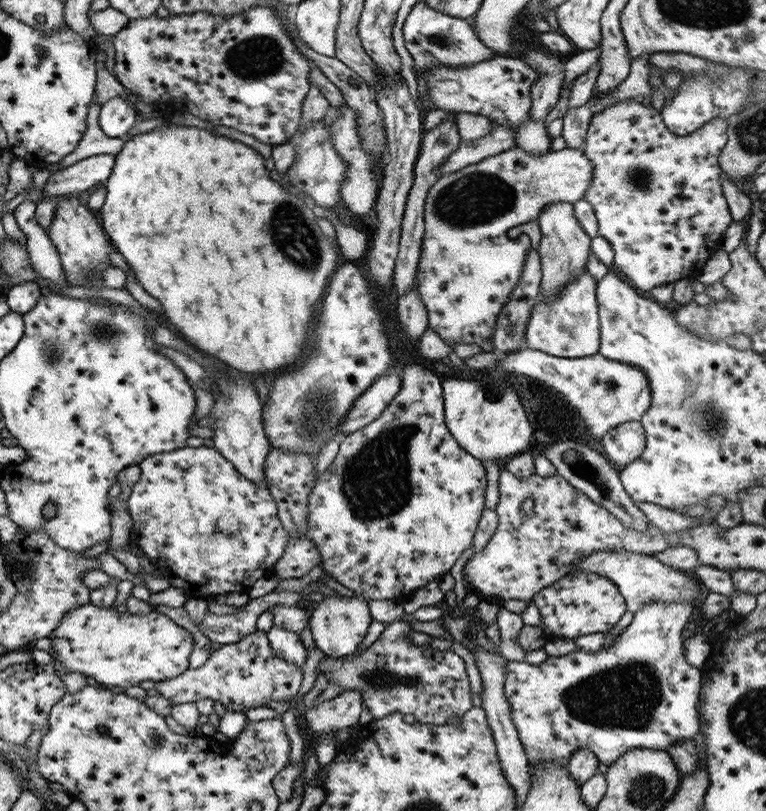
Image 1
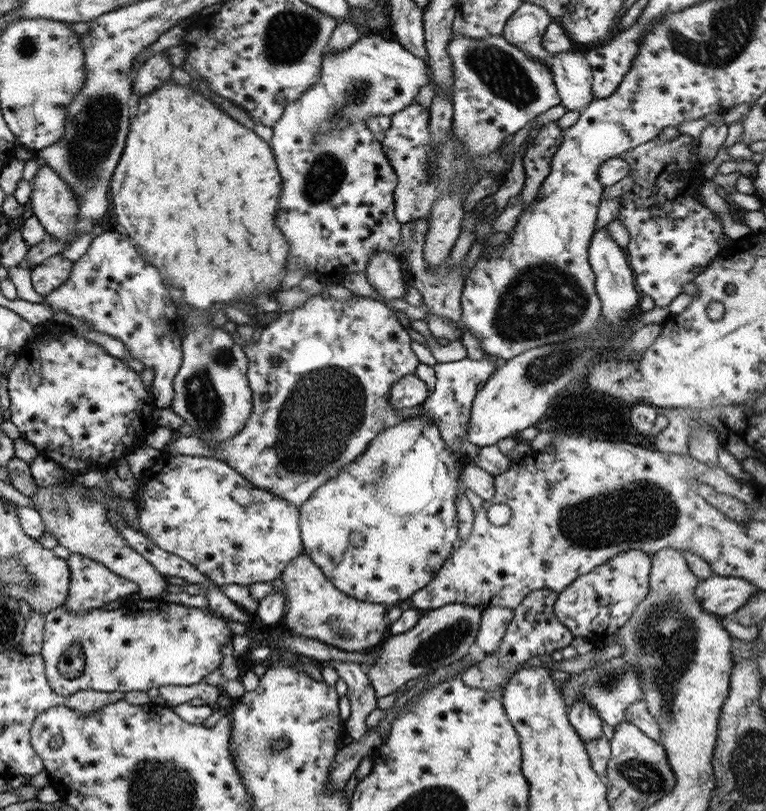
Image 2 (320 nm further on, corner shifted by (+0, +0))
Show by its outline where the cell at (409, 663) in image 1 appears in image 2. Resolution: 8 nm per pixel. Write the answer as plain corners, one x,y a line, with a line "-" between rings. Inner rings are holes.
539,589
525,595
521,602
512,610
513,616
507,623
500,645
490,655
485,655
477,664
467,666
459,679
469,688
481,688
492,693
502,682
506,682
514,673
517,664
541,656
551,654
555,650
561,650
571,644
574,636
569,629
557,620
554,613
554,602
558,593
549,589

